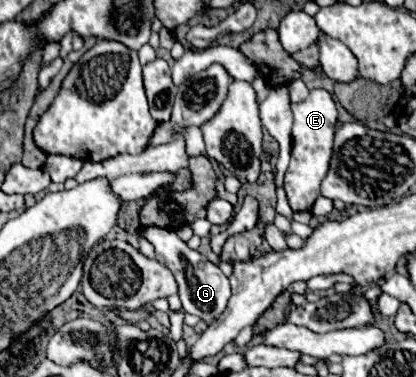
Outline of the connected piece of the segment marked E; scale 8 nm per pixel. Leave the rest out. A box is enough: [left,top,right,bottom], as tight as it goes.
[284,88,338,210]

